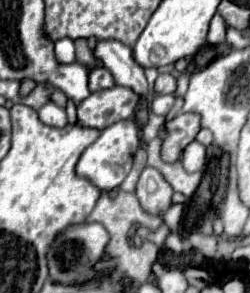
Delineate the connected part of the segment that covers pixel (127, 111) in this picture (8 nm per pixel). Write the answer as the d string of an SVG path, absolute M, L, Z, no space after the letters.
M112 87L92 93L78 105L78 123L102 131L116 121L130 119L138 101L140 97L128 87Z

